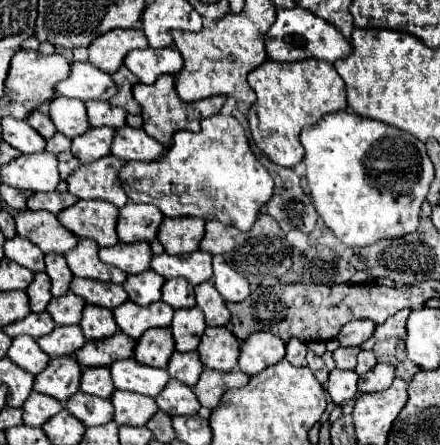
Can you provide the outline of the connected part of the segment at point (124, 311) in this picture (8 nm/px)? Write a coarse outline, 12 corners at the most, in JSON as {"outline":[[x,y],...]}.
{"outline":[[133,301],[113,309],[117,327],[139,339],[151,327],[169,327],[173,309]]}

